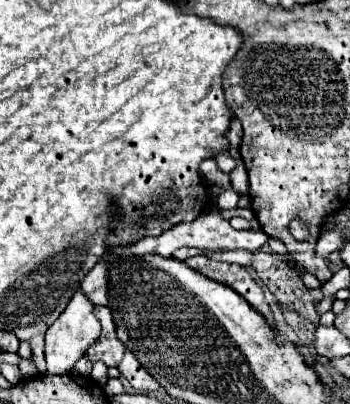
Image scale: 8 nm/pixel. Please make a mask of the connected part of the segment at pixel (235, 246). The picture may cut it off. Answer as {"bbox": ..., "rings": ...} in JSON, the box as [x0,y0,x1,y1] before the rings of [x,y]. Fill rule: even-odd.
{"bbox":[115,208,269,258],"rings":[[[215,208],[215,212],[205,210],[201,216],[197,216],[197,220],[187,222],[187,224],[177,224],[177,228],[171,228],[157,238],[145,238],[145,240],[139,240],[137,244],[117,248],[115,254],[133,256],[133,254],[157,252],[157,254],[169,258],[181,246],[193,246],[193,248],[201,248],[201,250],[203,248],[209,248],[209,250],[259,250],[267,240],[269,240],[269,236],[265,232],[261,232],[261,228],[259,230],[235,230],[235,228],[231,228],[231,224],[227,220],[223,220]]]}

